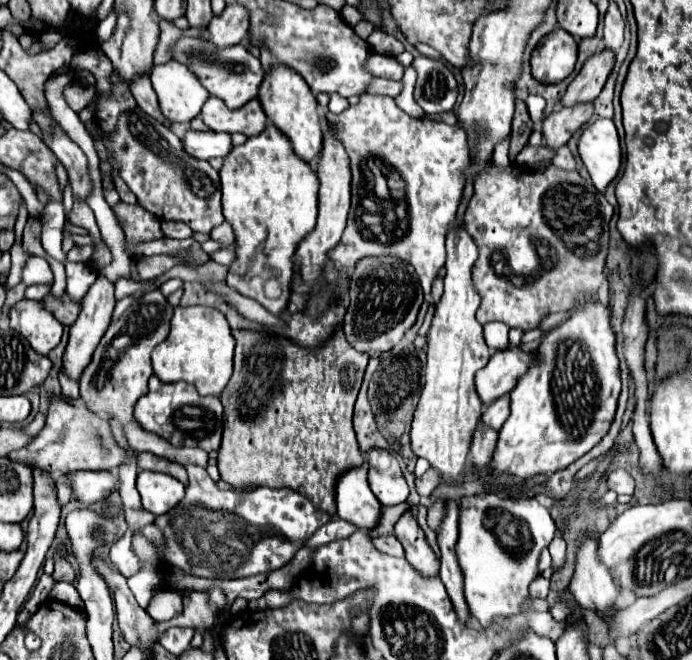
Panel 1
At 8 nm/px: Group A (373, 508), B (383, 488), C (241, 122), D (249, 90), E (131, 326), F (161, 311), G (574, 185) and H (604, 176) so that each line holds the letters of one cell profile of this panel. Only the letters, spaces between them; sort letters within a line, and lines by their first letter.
A
B
C
D
E F
G
H

